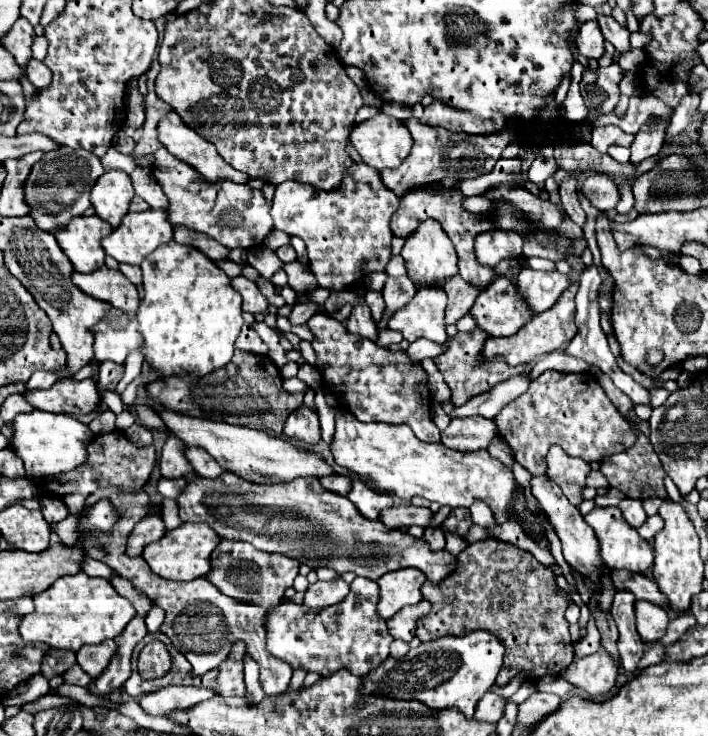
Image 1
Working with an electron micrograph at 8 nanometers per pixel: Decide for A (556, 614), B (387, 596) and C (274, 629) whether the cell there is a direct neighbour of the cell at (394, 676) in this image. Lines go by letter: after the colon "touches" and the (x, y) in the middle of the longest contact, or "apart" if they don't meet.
A: touches (472, 632)
B: apart
C: touches (377, 667)

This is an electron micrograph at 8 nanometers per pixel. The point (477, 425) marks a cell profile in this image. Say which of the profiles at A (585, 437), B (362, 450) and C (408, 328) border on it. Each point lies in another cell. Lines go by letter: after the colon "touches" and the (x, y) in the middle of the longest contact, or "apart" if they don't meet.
A: touches (496, 427)
B: touches (460, 450)
C: apart

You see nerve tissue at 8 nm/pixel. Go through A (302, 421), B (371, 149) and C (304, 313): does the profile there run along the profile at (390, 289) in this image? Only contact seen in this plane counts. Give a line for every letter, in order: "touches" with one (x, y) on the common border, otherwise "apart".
A: apart
B: apart
C: apart

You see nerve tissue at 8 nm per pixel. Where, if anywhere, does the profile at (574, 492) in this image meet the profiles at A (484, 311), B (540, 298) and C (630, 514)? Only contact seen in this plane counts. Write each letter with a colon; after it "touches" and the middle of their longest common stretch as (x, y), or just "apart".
A: apart
B: apart
C: apart

